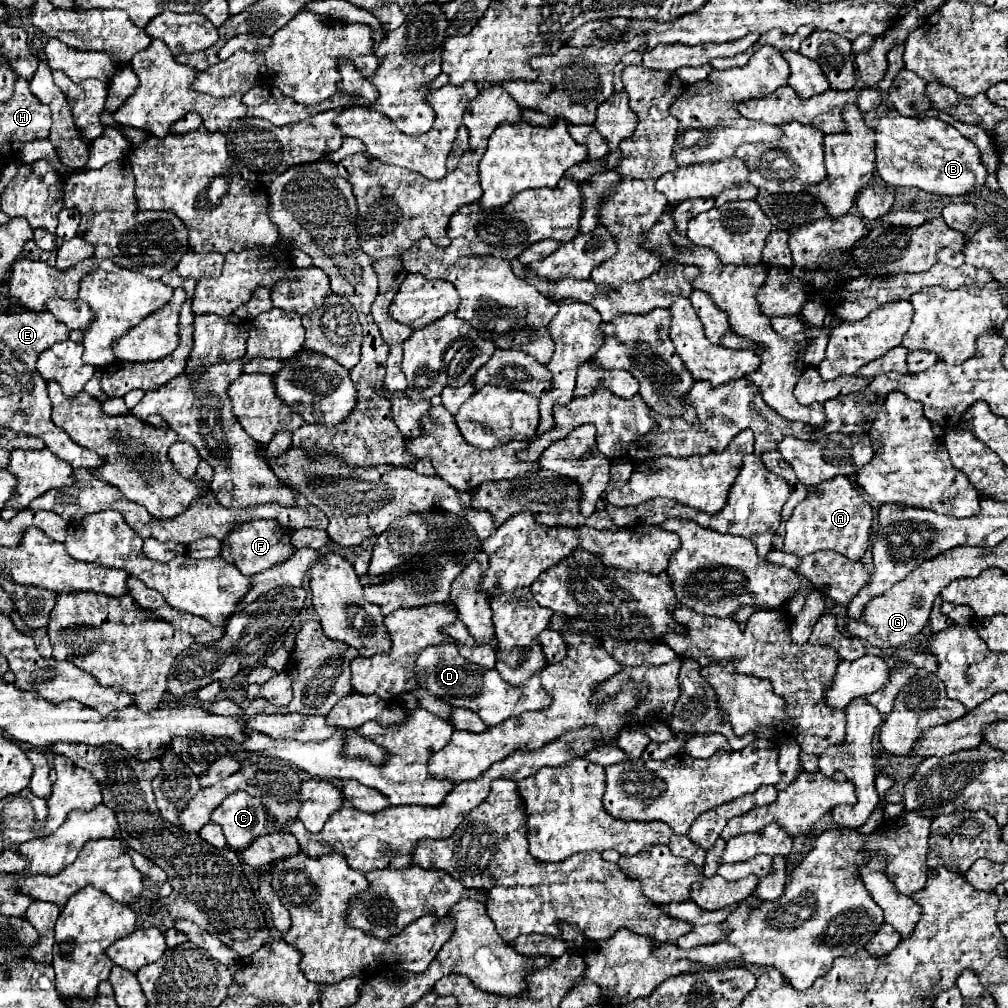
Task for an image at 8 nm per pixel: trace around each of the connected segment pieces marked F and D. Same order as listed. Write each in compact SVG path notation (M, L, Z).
M256 519L256 521L248 521L242 523L238 527L234 527L224 539L222 539L222 551L220 557L224 557L228 563L236 565L244 575L256 575L262 573L266 569L270 569L272 565L280 565L284 563L288 557L292 557L292 553L296 551L290 543L290 535L292 531L282 527L278 521L274 519Z
M432 645L426 647L414 667L416 681L422 689L432 693L434 697L450 703L452 707L462 707L478 713L478 717L488 725L494 727L510 717L518 717L524 711L538 711L548 707L548 693L544 693L540 685L540 675L532 677L524 689L516 689L508 683L504 683L496 669L480 669L480 665L470 663L458 653L456 645Z

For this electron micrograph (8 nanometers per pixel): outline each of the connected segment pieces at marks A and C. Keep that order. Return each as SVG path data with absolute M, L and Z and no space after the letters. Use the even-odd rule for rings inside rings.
M836 477L810 489L808 497L794 509L786 523L784 551L806 557L816 551L836 551L850 561L860 561L868 549L872 527L872 507L854 489L848 477Z
M246 791L228 795L210 817L222 827L226 843L234 851L246 849L268 825L268 815L262 801Z

